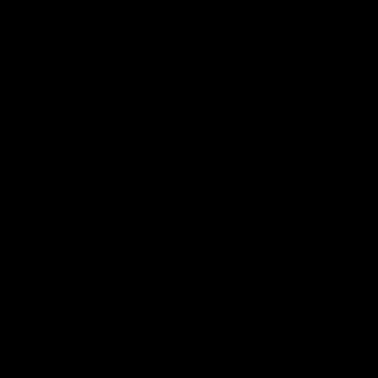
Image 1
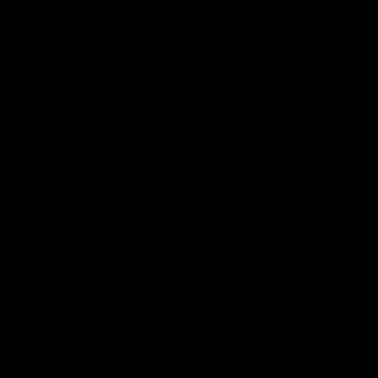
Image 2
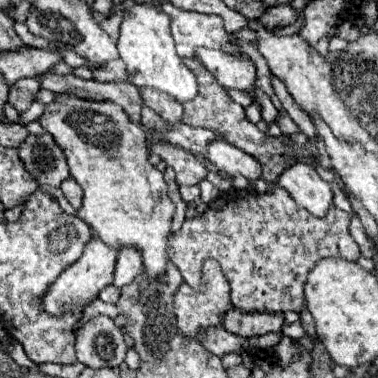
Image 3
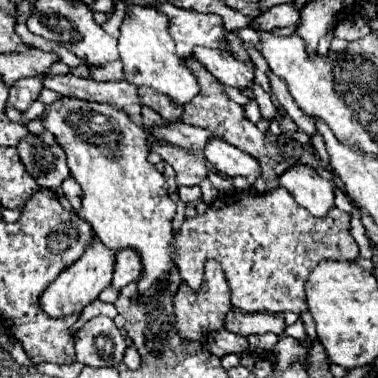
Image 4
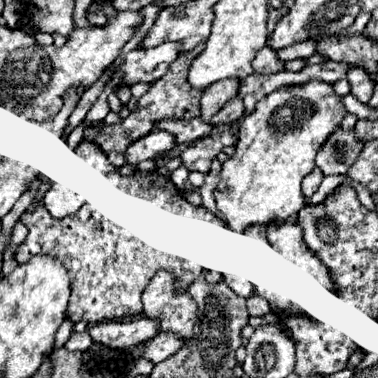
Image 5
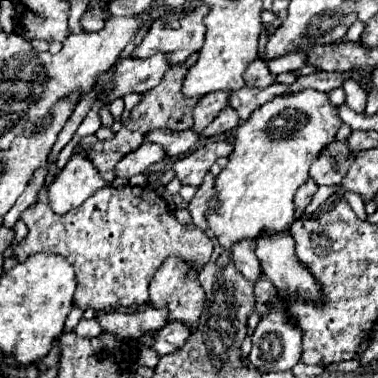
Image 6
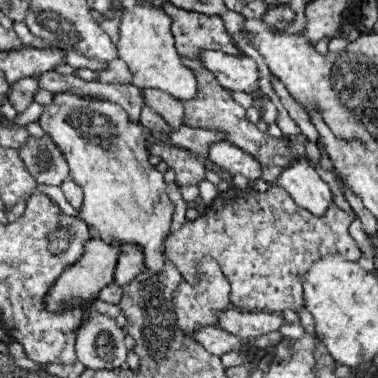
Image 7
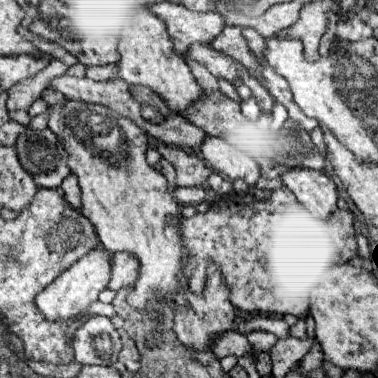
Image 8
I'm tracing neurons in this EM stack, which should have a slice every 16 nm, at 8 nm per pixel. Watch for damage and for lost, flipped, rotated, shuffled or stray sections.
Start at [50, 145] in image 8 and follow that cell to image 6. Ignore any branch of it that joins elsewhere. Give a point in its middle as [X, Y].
[334, 161]

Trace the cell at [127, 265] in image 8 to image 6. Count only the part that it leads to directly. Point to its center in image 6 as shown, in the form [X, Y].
[245, 261]

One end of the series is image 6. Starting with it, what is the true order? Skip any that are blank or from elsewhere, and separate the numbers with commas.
6, 5, 7, 3, 4, 8

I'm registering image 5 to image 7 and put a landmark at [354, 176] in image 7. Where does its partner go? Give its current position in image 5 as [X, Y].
[17, 185]

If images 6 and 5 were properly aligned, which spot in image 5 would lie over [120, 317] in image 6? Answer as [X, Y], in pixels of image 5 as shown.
[114, 327]

